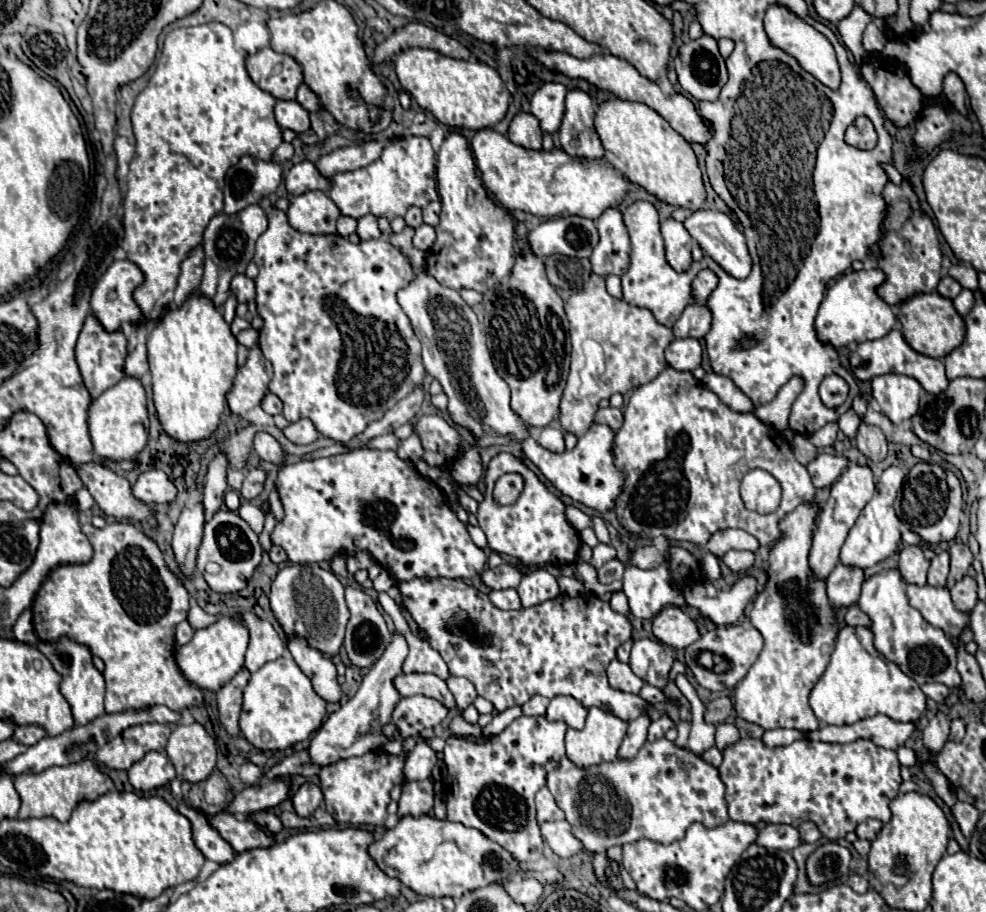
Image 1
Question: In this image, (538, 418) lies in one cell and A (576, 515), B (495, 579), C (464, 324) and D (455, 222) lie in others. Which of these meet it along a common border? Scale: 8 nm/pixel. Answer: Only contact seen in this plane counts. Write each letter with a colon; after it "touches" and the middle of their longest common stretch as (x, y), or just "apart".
A: apart
B: apart
C: touches (503, 379)
D: touches (508, 277)

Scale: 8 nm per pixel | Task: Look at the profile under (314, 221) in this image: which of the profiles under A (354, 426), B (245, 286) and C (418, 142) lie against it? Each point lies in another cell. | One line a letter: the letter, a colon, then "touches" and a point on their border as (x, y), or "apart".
A: touches (305, 233)
B: apart
C: touches (334, 202)

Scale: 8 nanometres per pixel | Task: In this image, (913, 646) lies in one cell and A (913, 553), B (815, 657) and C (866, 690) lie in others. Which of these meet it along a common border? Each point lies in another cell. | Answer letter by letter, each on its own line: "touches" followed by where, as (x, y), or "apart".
A: touches (901, 575)
B: apart
C: touches (891, 661)

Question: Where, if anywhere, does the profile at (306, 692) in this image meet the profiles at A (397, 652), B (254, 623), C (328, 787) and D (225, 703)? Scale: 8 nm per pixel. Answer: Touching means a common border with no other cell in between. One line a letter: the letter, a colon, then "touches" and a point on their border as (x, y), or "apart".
A: touches (318, 729)
B: touches (268, 661)
C: apart
D: touches (241, 704)

